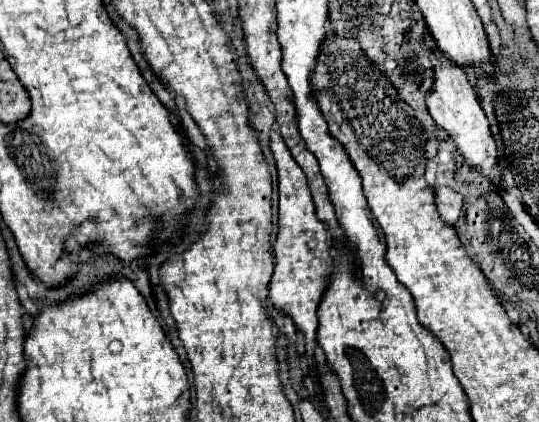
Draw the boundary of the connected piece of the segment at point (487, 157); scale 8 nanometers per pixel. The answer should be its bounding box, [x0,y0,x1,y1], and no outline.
[425,45,501,187]

